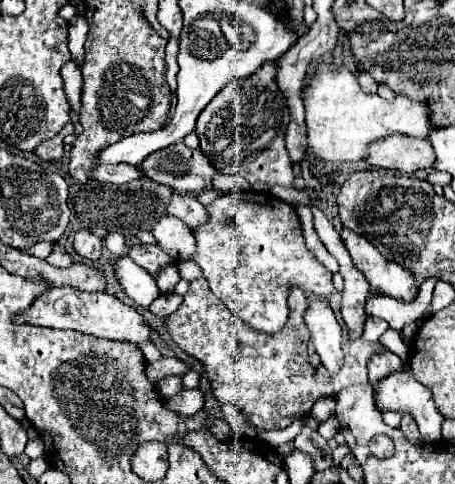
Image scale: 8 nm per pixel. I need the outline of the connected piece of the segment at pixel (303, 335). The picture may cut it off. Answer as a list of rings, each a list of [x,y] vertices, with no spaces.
[[[200,277],[190,283],[190,291],[184,295],[182,305],[166,319],[166,325],[172,341],[206,365],[214,395],[220,403],[234,403],[258,429],[284,429],[296,417],[306,415],[322,395],[336,395],[340,389],[358,383],[366,385],[366,365],[380,351],[380,343],[368,343],[362,338],[349,340],[344,335],[344,367],[332,383],[326,383],[324,367],[314,369],[308,363],[306,339],[310,339],[310,331],[304,323],[306,307],[308,297],[296,289],[290,301],[288,323],[278,335],[250,331],[246,323],[230,315],[226,305],[212,295],[206,279]]]

